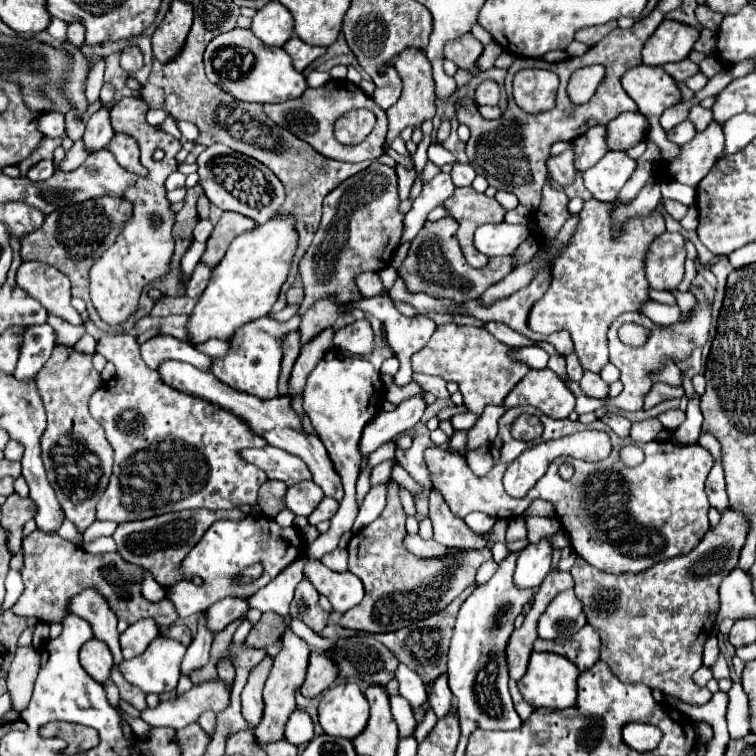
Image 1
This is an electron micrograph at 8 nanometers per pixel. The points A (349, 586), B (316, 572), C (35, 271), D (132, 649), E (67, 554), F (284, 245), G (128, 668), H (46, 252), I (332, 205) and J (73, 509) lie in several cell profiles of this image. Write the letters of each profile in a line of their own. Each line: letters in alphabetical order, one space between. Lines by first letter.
A B
C
D
E
F
G
H
I
J

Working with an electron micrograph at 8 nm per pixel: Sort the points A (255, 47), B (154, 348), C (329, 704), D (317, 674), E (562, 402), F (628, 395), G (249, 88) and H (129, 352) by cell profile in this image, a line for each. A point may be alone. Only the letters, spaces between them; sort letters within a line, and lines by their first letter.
A G
B
C
D
E
F
H

